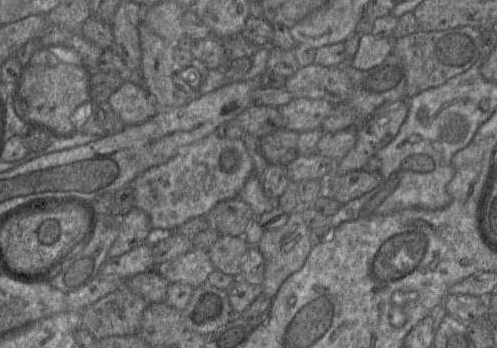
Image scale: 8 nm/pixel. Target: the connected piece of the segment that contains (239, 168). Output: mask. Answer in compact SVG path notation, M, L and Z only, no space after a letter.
M217 133L182 147L167 162L153 166L138 175L129 185L134 207L143 210L150 219L155 234L172 233L186 221L206 215L218 203L238 198L247 179L254 173L254 163L242 139L221 138Z

